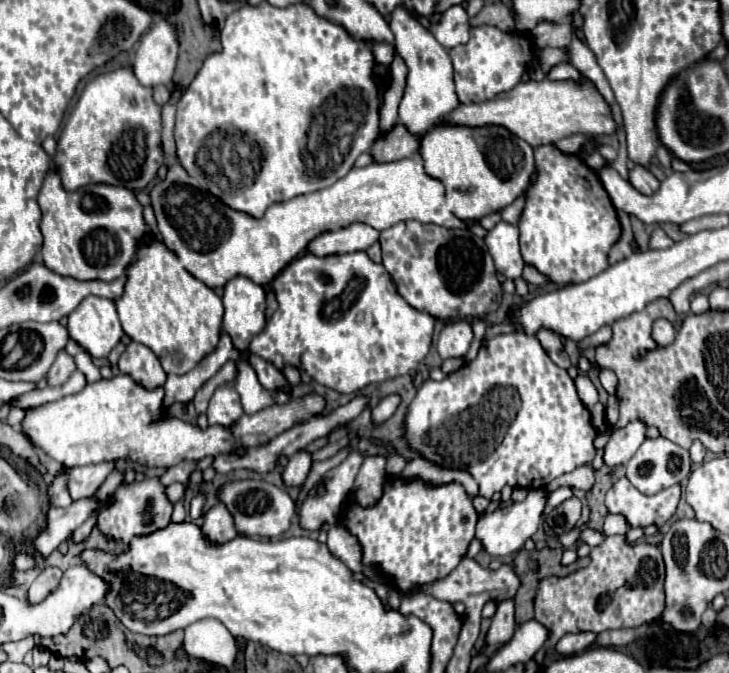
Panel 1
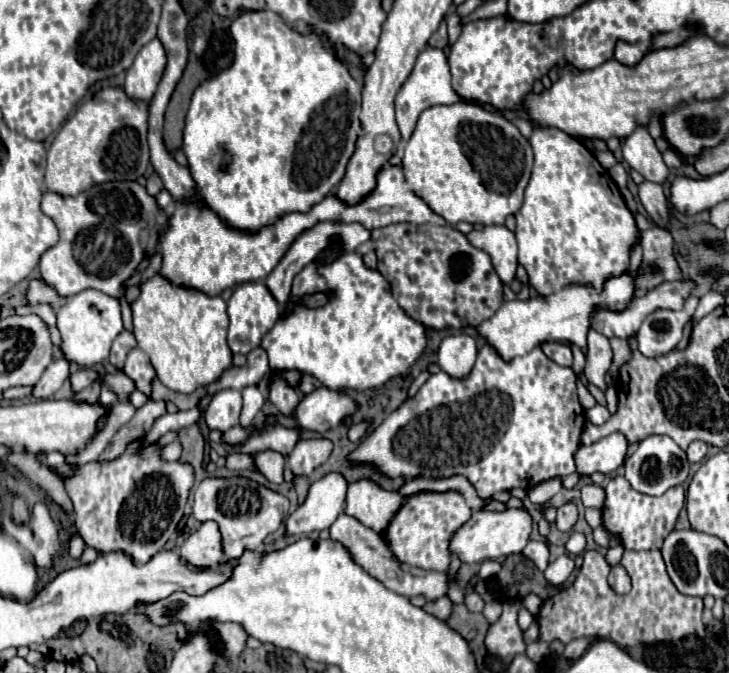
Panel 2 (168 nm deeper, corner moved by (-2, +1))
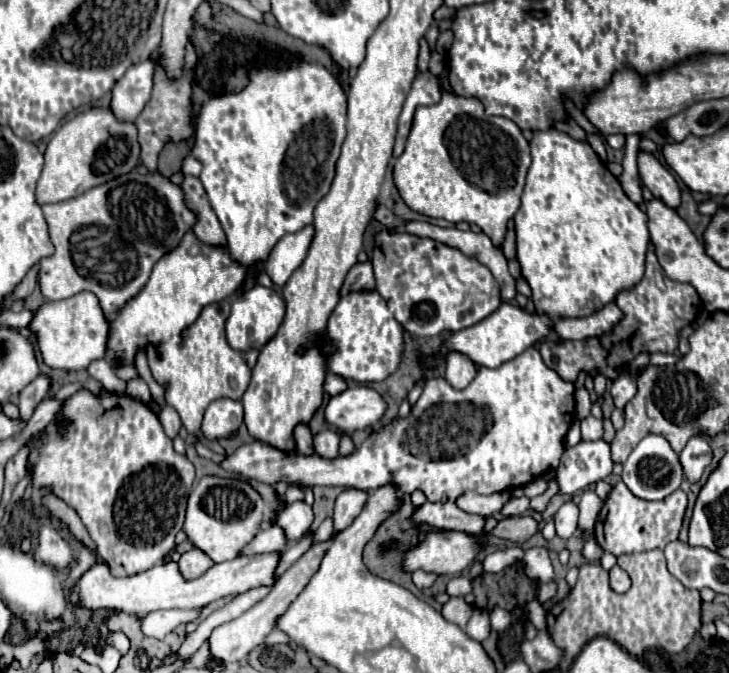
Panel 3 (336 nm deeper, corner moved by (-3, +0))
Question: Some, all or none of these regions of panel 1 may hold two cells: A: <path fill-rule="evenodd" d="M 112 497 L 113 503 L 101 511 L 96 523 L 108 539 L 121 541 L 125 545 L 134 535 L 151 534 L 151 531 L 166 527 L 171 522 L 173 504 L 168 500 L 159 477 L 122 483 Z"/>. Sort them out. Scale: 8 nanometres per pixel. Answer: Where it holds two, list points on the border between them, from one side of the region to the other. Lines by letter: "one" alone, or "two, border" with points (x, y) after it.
A: one

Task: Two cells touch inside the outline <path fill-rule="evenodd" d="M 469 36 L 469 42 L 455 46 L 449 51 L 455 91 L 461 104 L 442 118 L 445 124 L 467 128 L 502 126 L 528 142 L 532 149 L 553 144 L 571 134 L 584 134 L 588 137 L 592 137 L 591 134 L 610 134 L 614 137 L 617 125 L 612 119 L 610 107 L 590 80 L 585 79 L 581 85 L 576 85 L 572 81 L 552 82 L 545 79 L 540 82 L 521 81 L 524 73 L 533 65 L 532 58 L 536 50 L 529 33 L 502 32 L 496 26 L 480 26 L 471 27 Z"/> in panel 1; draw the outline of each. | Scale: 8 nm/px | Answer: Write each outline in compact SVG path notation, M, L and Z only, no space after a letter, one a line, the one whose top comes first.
M480 26L471 27L469 36L469 42L449 51L455 91L462 104L486 102L501 92L512 90L533 65L536 47L529 33L502 32L496 26Z
M585 79L581 85L572 81L552 82L550 80L518 83L512 90L473 104L459 104L442 118L450 126L502 126L518 138L528 142L532 149L553 144L571 134L610 134L614 137L617 125L612 119L610 107L604 97L596 91L594 83Z

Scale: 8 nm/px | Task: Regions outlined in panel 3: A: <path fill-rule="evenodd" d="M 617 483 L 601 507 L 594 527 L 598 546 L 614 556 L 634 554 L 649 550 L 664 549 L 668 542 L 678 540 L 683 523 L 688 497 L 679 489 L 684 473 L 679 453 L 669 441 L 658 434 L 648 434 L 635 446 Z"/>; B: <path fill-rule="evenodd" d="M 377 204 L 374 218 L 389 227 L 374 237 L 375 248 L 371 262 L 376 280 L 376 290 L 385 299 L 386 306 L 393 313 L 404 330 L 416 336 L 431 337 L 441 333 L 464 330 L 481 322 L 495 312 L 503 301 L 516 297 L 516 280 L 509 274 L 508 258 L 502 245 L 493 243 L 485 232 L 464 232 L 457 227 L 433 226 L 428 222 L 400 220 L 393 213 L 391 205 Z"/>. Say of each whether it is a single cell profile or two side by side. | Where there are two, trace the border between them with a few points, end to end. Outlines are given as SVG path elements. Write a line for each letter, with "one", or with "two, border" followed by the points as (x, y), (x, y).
A: two, border (618, 479), (631, 492), (646, 500), (659, 500), (669, 495), (675, 489), (678, 489)
B: two, border (389, 228), (430, 237), (474, 257), (495, 278), (503, 300)

